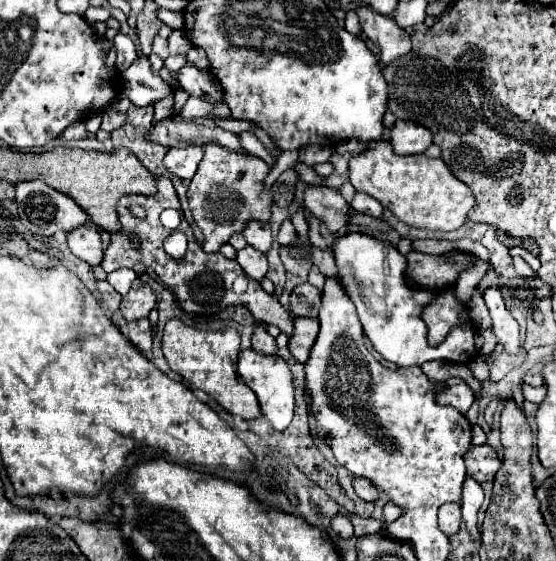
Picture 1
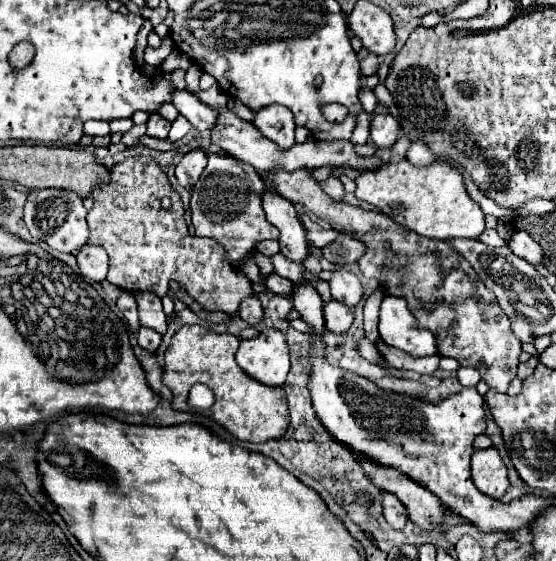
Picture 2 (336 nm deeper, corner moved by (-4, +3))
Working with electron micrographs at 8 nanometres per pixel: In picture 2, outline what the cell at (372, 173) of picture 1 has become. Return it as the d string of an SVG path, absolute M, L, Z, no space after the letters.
M408 160L398 164L386 164L378 172L362 172L356 178L356 198L372 204L400 226L432 238L478 238L484 232L486 214L468 196L462 176L448 164L432 164L428 168L416 168Z

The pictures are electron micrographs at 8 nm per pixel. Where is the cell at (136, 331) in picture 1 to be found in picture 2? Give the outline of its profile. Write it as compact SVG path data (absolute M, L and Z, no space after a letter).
M140 328L140 332L138 332L138 344L148 352L156 352L160 346L160 340L162 340L162 336L150 328Z

